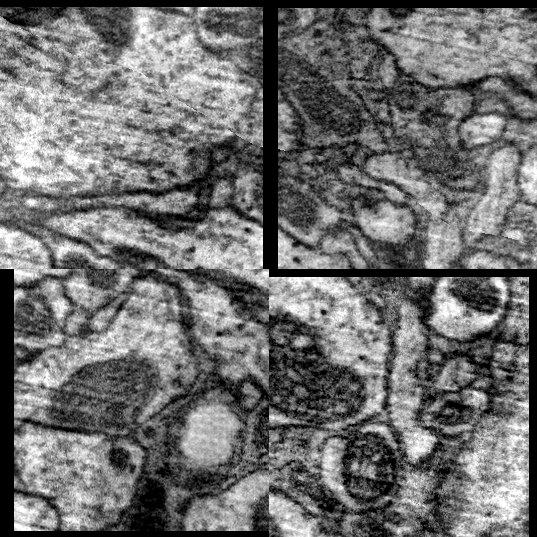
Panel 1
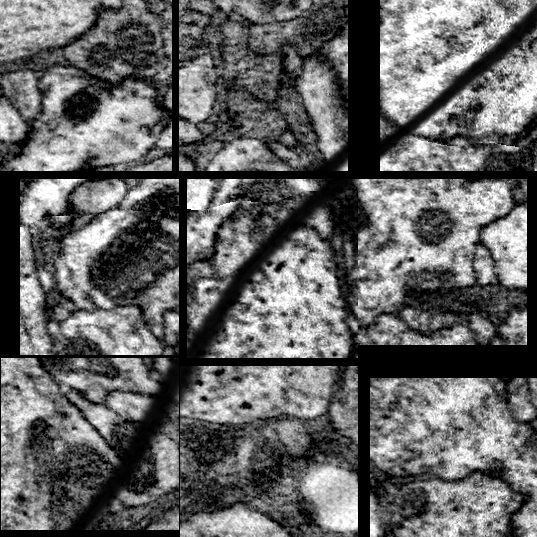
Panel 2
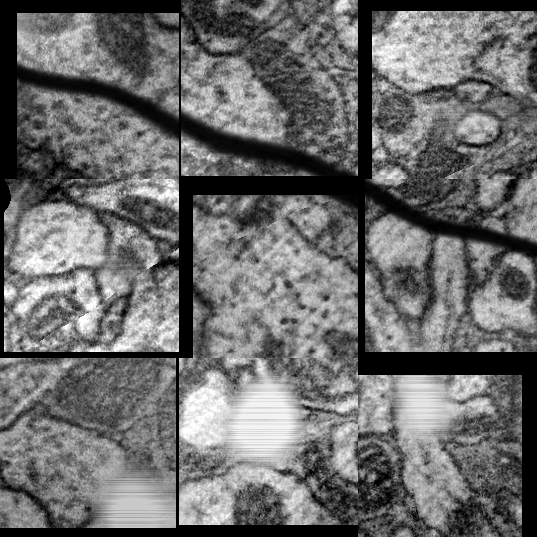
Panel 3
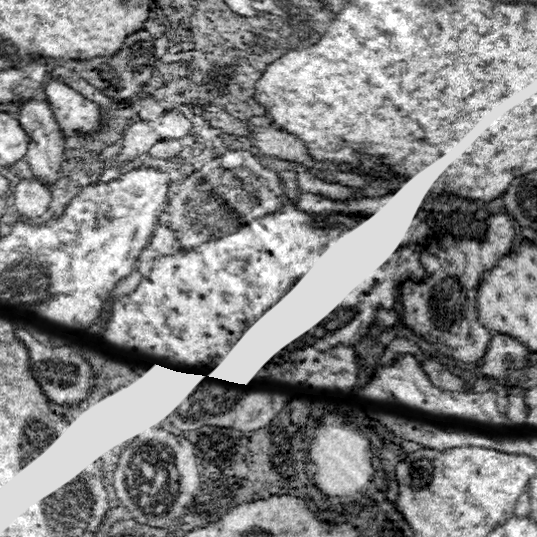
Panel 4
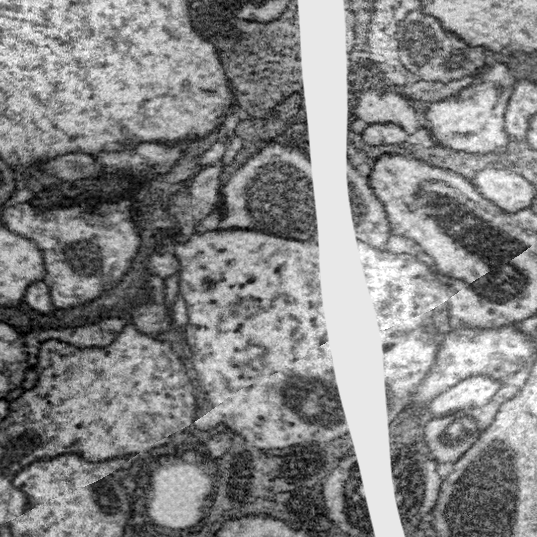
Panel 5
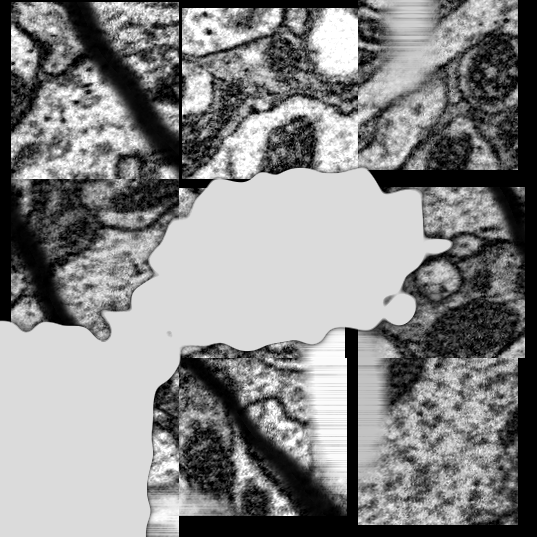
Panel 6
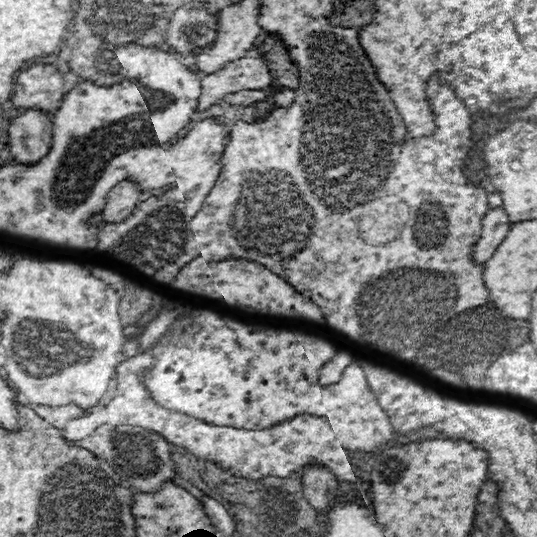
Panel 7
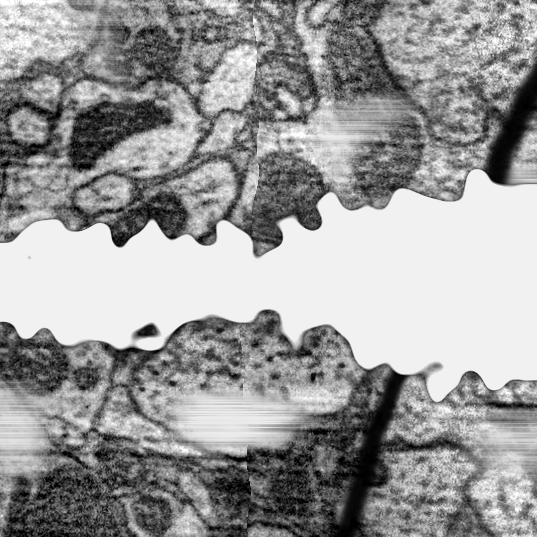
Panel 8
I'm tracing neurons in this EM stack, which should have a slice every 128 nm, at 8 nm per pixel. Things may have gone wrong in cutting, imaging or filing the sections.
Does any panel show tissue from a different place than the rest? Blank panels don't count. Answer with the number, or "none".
none

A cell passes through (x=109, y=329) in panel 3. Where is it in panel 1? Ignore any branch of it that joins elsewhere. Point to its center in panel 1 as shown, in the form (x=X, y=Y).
(x=99, y=322)

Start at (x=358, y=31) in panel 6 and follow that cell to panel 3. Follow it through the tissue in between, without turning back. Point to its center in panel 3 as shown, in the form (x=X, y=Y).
(x=471, y=423)

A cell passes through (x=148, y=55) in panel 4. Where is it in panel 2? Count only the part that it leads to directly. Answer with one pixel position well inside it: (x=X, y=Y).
(x=124, y=41)

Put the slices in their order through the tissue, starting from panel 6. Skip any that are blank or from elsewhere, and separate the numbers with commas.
6, 3, 1, 4, 5, 2, 8, 7

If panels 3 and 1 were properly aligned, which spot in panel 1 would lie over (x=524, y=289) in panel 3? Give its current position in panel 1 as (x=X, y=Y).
(x=499, y=305)

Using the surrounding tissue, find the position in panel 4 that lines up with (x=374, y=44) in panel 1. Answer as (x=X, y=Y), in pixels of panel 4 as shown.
(x=171, y=15)

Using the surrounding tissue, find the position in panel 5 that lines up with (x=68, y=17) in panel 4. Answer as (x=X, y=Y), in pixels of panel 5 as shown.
(x=491, y=15)

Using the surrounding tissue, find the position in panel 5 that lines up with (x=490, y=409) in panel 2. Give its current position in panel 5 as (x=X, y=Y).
(x=59, y=395)

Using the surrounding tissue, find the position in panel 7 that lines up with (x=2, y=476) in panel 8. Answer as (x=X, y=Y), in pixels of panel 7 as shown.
(x=5, y=462)

